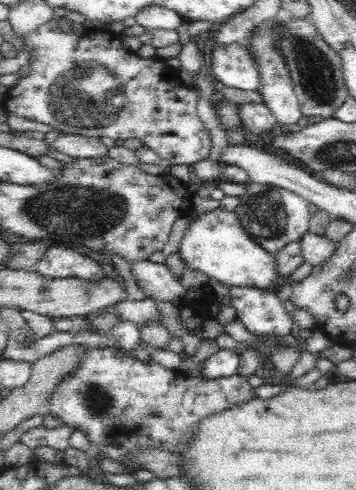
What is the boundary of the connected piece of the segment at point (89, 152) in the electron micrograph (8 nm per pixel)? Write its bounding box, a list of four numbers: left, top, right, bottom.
[52,134,108,159]

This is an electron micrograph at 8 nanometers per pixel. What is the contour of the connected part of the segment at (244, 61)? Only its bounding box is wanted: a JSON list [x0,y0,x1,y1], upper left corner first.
[212,39,260,90]

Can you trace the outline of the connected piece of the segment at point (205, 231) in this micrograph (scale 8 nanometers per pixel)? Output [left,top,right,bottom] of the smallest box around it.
[179,208,280,291]

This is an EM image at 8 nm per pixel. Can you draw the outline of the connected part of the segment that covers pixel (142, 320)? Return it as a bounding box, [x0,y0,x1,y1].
[112,298,162,331]

